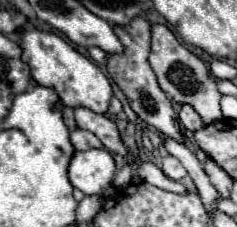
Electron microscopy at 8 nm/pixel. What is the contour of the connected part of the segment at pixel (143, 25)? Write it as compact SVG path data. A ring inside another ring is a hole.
M138 16L128 26L116 26L114 30L116 30L116 36L120 38L120 42L124 44L124 52L122 54L108 54L108 66L106 68L108 68L110 78L126 94L132 110L146 124L154 126L162 134L174 138L180 144L184 144L184 134L182 134L182 128L178 124L178 114L172 108L172 100L160 90L160 86L156 82L156 74L152 72L152 66L148 62L148 54L150 54L150 24L142 16Z

